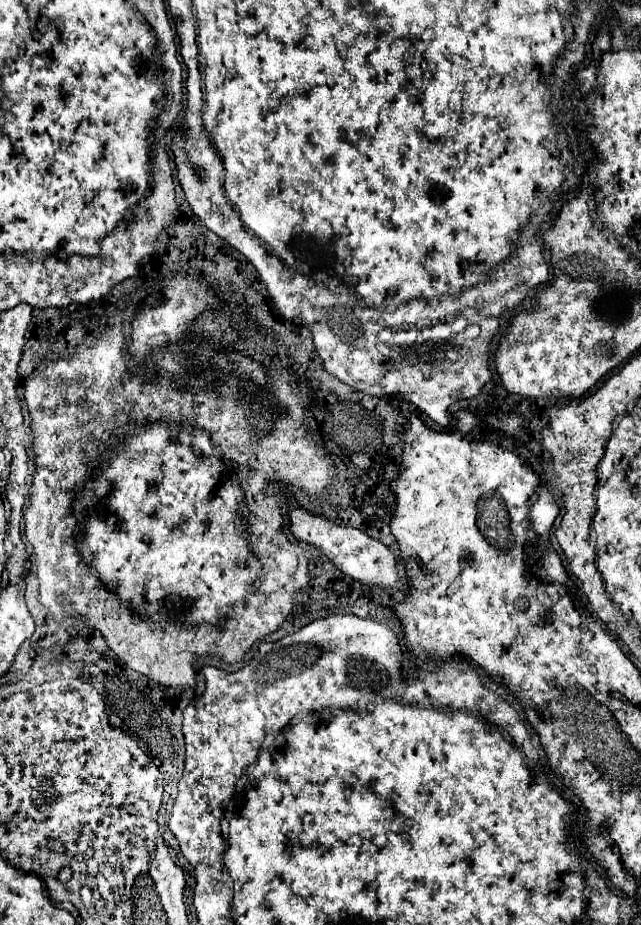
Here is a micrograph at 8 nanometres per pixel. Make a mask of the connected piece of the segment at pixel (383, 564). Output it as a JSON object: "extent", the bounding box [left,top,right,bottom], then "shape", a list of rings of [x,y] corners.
{"extent":[290,502,400,588],"shape":[[[290,502],[290,532],[296,540],[308,542],[322,550],[330,562],[334,562],[336,568],[340,568],[344,574],[352,576],[354,580],[364,582],[366,586],[380,586],[380,588],[400,588],[400,576],[398,576],[398,564],[394,554],[378,540],[366,536],[364,532],[348,526],[340,526],[326,516],[316,516],[300,506],[296,502]]]}

